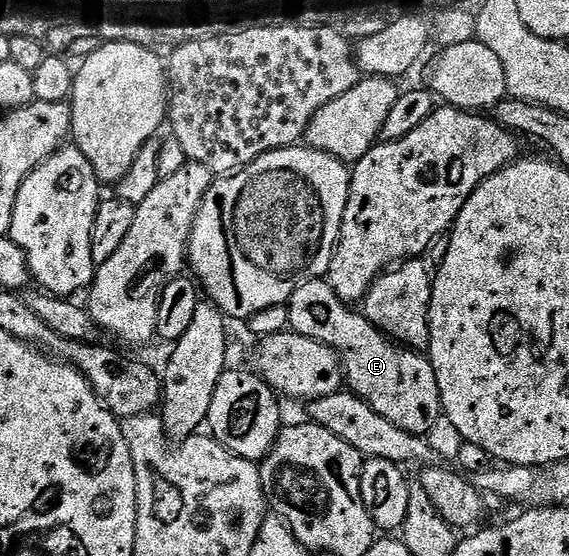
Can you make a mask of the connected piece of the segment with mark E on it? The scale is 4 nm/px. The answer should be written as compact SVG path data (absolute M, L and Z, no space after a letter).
M326 279L310 281L297 287L297 291L291 296L289 308L290 328L294 332L309 339L317 339L317 343L325 343L339 352L339 357L343 360L345 385L350 392L361 398L377 415L384 416L402 431L420 435L433 431L433 423L441 420L443 400L437 387L437 375L430 360L422 352L406 348L384 335L373 323L369 323L369 319L364 317L358 308L342 301Z

